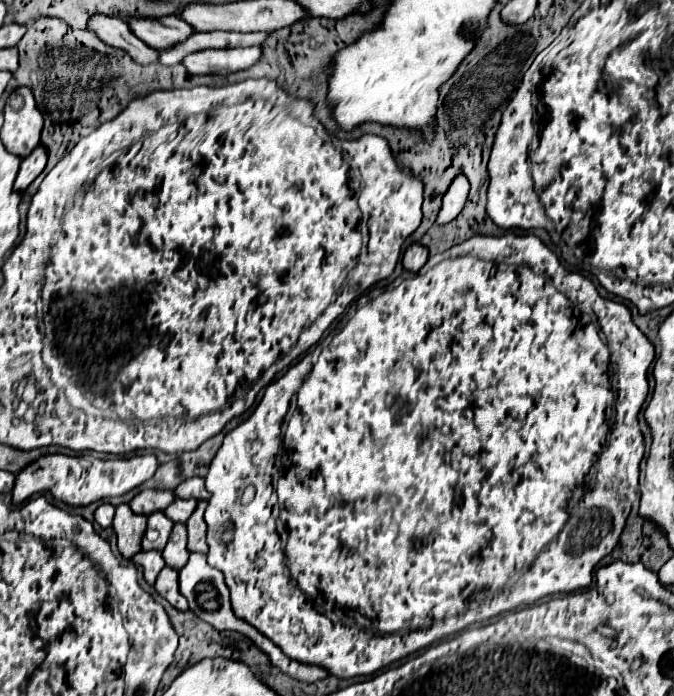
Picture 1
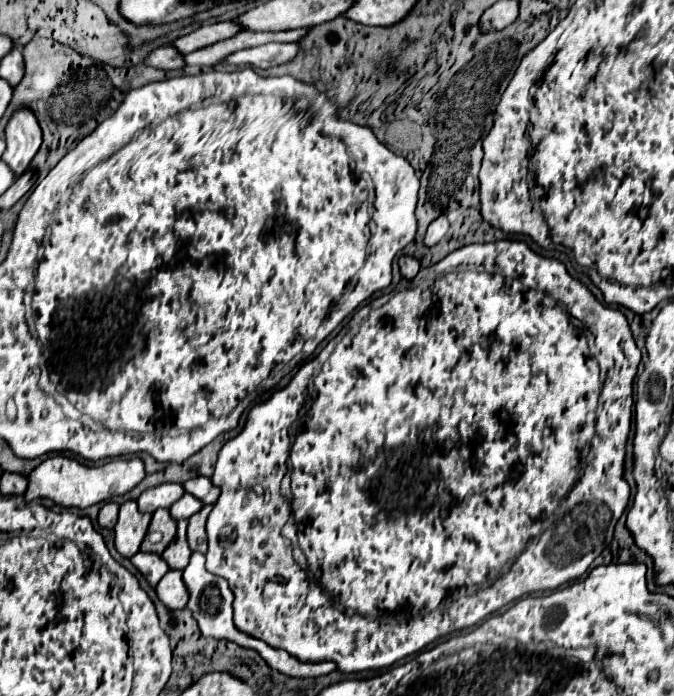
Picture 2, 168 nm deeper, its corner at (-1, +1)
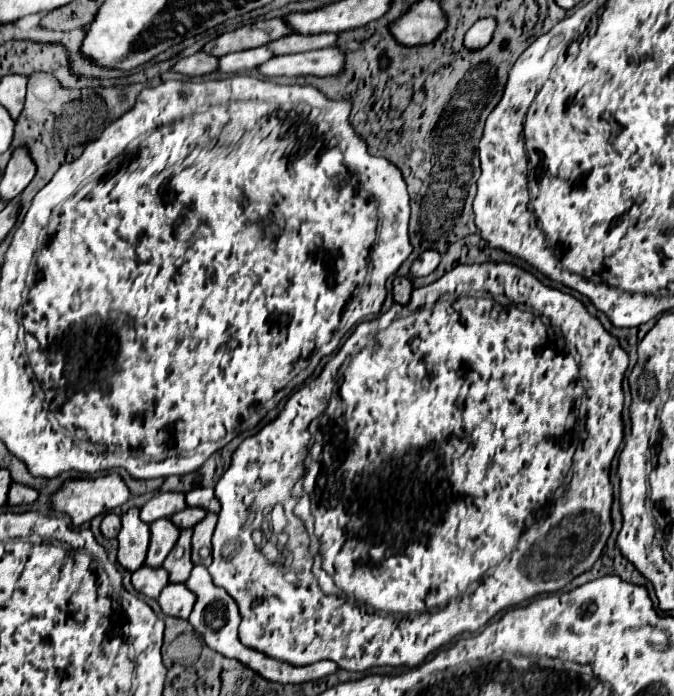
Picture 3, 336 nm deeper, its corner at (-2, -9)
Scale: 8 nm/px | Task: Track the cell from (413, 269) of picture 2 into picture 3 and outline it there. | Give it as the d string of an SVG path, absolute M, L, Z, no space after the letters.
M395 276L395 280L393 280L393 298L395 298L395 302L407 304L409 298L411 298L411 290L413 290L413 284L411 284L409 278Z

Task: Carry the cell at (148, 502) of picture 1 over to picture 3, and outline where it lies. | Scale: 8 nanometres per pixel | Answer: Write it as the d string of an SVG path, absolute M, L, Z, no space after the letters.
M159 492L141 508L141 520L151 524L159 518L171 518L175 512L183 510L185 506L187 504L183 492Z

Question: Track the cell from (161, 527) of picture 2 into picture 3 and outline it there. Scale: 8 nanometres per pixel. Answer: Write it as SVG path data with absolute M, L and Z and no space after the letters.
M157 520L150 524L151 538L145 558L145 565L151 568L159 568L163 564L163 560L167 558L167 554L171 552L171 548L175 546L177 538L179 538L179 528L169 520Z

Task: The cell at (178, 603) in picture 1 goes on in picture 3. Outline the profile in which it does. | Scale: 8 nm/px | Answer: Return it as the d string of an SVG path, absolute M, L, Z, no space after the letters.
M167 584L157 602L163 614L175 618L189 618L195 604L195 594L185 584Z

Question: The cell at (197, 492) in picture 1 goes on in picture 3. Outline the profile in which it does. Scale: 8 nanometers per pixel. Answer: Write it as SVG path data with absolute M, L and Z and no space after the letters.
M197 488L185 494L187 506L199 506L207 512L219 512L219 500L213 496L213 488Z

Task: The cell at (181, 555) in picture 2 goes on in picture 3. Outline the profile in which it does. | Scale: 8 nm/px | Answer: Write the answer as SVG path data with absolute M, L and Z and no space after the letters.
M181 530L173 552L165 558L163 568L169 572L169 582L185 582L193 568L191 562L191 530Z

